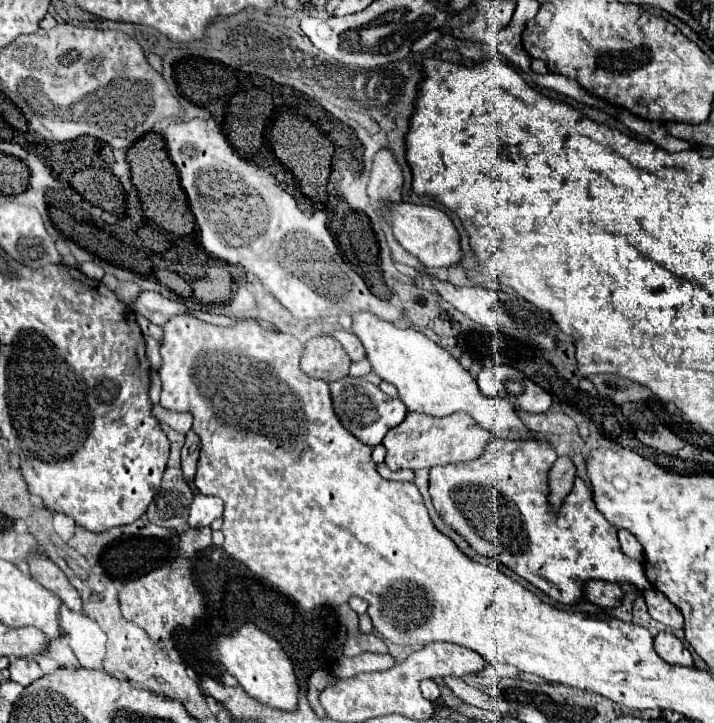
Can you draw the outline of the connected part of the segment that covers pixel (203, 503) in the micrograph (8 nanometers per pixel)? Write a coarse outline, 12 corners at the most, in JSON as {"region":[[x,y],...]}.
{"region":[[196,494],[190,528],[210,526],[222,516],[220,498]]}

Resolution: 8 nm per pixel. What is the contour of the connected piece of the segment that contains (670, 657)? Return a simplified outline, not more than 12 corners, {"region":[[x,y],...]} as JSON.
{"region":[[670,632],[654,638],[662,660],[678,666],[694,666],[690,650]]}

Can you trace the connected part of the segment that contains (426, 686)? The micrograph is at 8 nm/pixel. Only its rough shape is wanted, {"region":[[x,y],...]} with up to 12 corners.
{"region":[[422,680],[420,690],[424,698],[436,702],[440,696],[436,682]]}

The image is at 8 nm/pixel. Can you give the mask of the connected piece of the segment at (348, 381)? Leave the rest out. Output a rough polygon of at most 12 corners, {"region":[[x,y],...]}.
{"region":[[330,382],[334,412],[368,446],[400,424],[406,406],[378,386]]}

